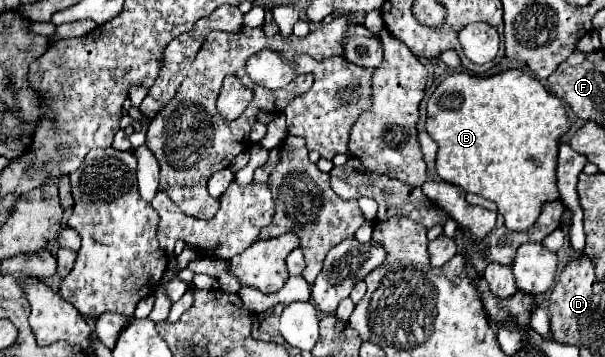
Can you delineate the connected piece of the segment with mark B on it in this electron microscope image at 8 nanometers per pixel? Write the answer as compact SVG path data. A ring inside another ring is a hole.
M506 70L490 78L478 78L466 72L448 76L428 100L426 130L438 144L438 174L446 182L458 184L464 192L474 192L496 202L508 230L530 228L544 204L560 200L556 186L556 158L560 138L570 130L570 120L564 102L552 96L546 86L530 74L522 70Z

